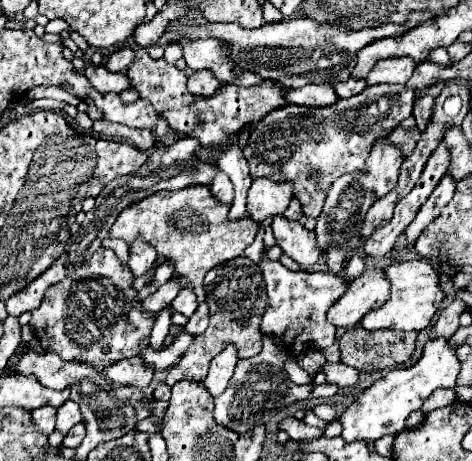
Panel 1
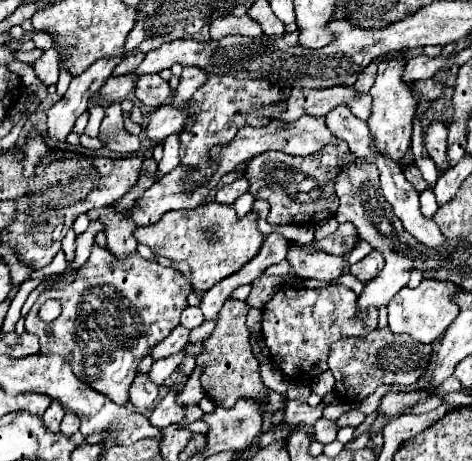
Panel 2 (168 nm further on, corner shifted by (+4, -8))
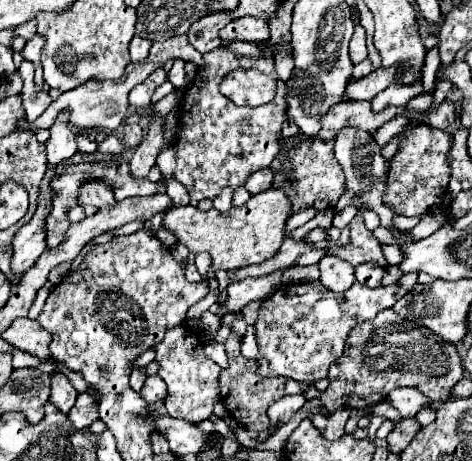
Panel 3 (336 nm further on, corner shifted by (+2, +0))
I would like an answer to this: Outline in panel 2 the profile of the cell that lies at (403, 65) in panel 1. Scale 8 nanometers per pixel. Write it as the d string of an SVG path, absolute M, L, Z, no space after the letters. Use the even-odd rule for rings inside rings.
M448 44L444 46L442 54L438 58L428 58L428 56L416 56L416 58L410 58L408 64L404 66L404 82L412 82L412 80L420 80L424 76L434 76L438 70L446 68L448 62L446 58L454 54L454 44Z

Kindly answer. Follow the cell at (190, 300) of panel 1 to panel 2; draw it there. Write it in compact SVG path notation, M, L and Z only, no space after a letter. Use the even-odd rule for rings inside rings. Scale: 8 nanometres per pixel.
M192 306L184 308L184 312L182 312L182 316L180 316L180 324L182 324L184 328L192 330L192 328L200 326L202 322L204 322L204 316L202 316L200 308L192 308Z

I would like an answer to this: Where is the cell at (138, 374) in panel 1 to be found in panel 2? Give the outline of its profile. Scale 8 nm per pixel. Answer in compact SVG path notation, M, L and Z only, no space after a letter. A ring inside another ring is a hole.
M138 372L130 386L130 404L136 410L146 410L146 408L154 406L156 398L158 398L158 386L150 380L148 374Z

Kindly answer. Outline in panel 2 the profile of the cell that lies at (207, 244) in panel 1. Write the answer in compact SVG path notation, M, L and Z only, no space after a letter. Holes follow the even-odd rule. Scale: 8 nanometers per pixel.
M208 202L188 212L166 212L158 222L150 226L138 226L134 232L138 244L146 244L156 256L166 256L174 262L186 262L190 266L192 288L196 294L206 292L222 278L230 276L244 266L260 248L264 236L256 228L256 214L250 212L242 220L232 206Z

